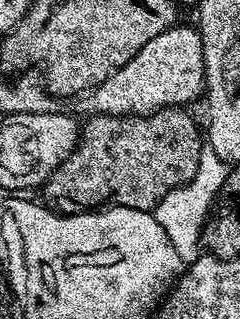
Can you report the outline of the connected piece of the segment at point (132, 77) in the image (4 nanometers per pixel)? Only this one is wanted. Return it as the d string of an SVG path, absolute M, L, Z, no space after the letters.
M173 26L166 29L158 38L150 38L122 70L118 70L106 82L102 82L83 97L85 113L102 116L149 116L160 108L179 108L188 106L191 100L201 99L204 86L204 55L202 54L202 38L195 27L180 28Z

